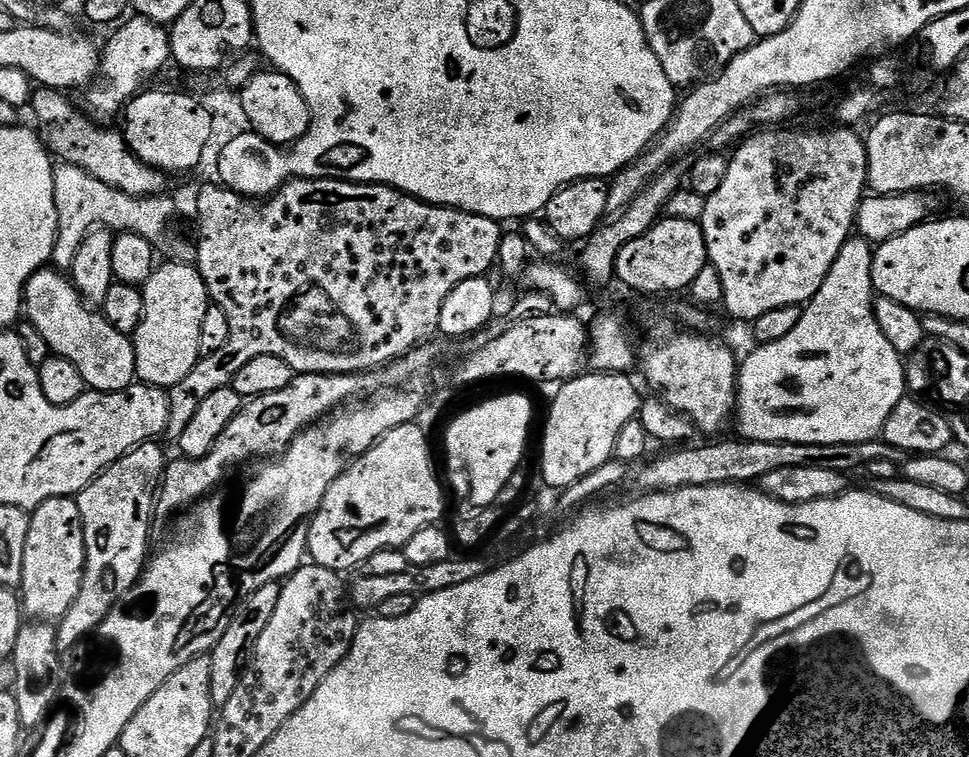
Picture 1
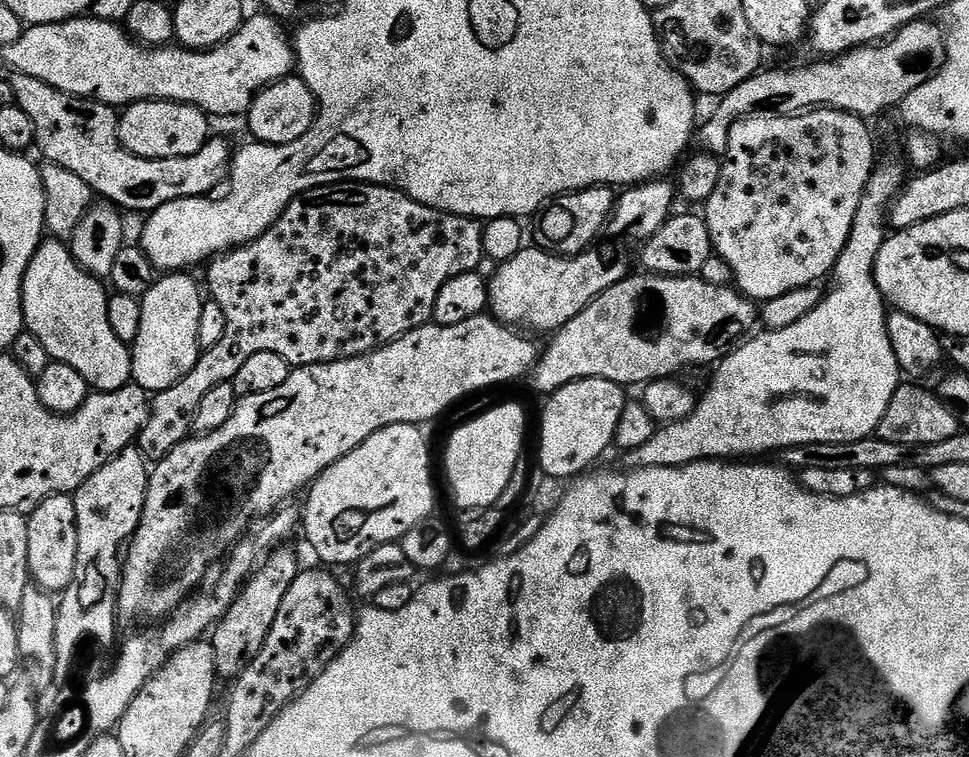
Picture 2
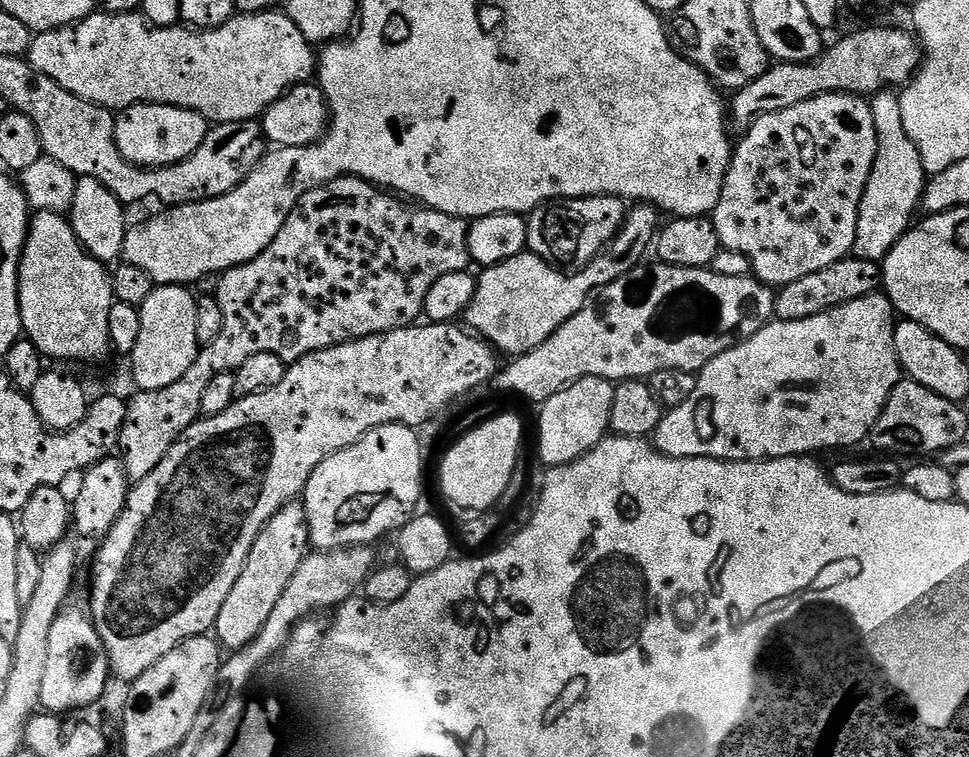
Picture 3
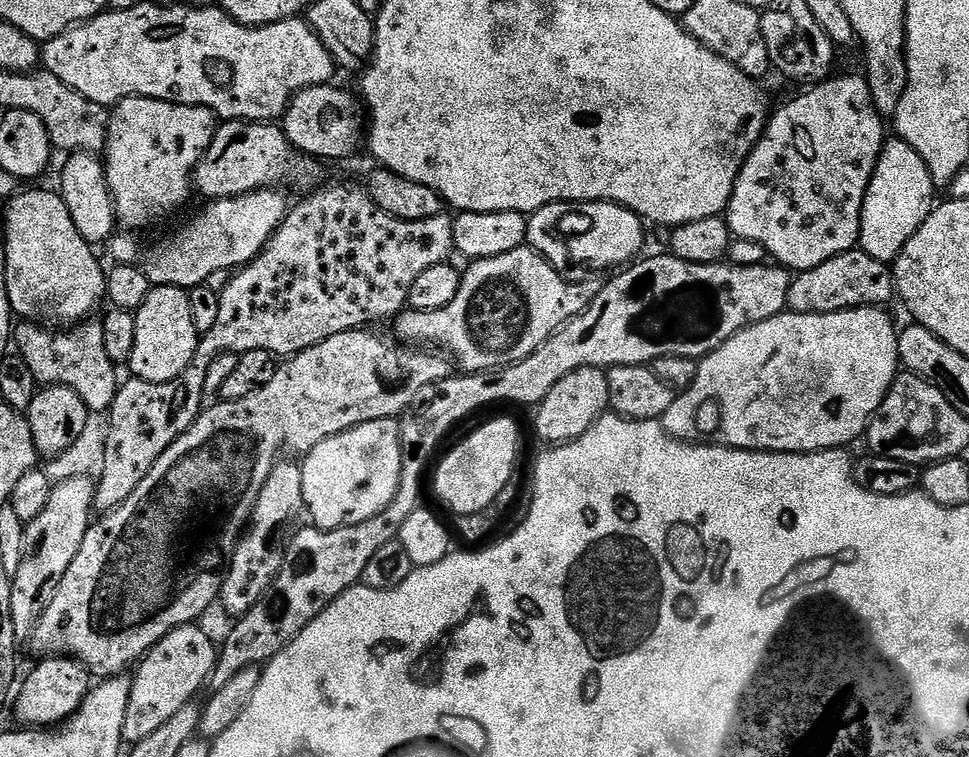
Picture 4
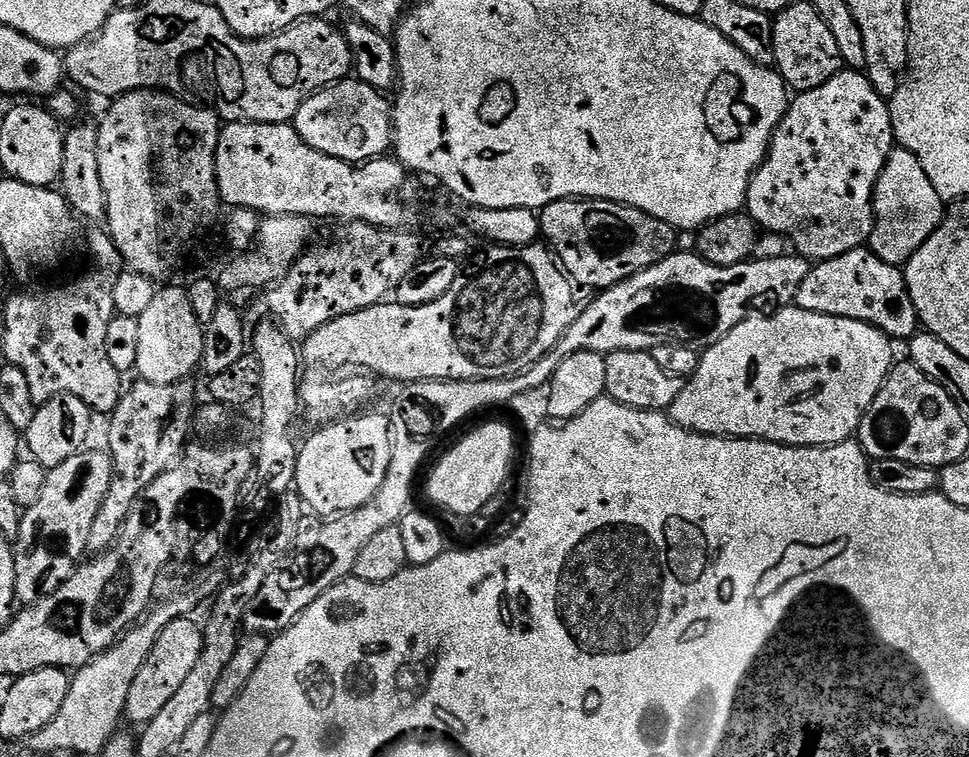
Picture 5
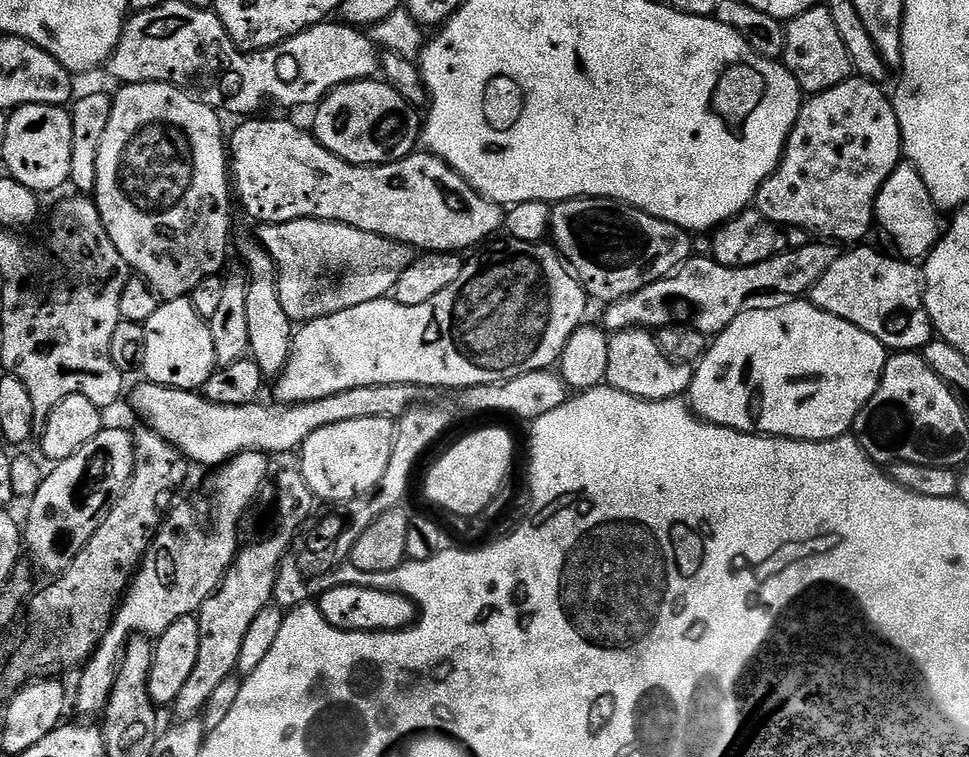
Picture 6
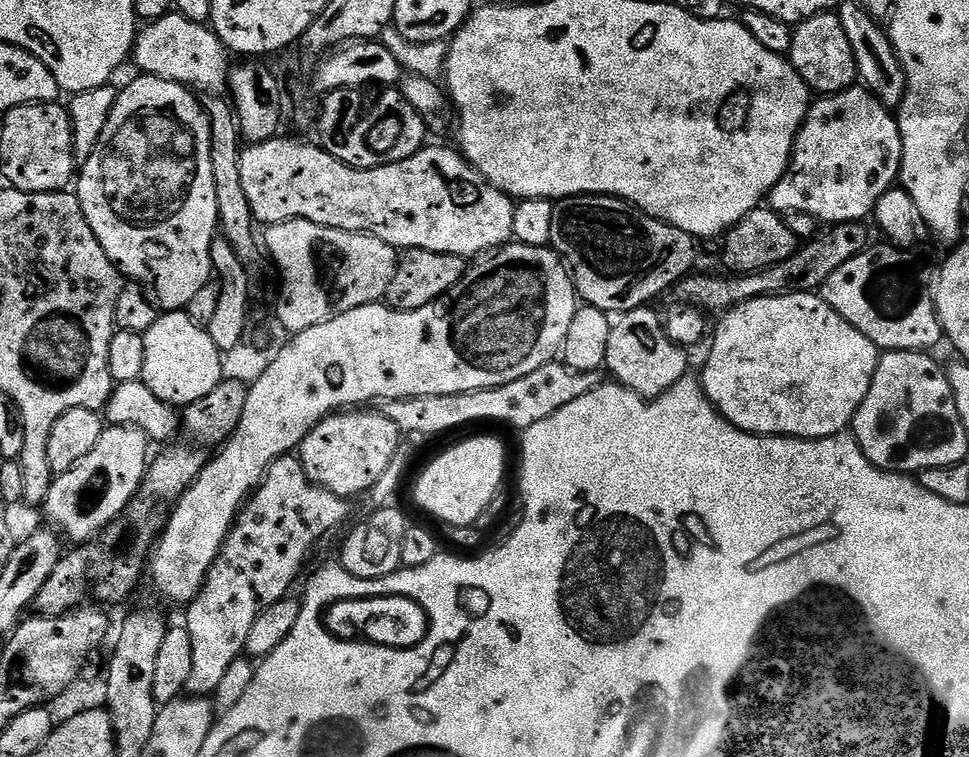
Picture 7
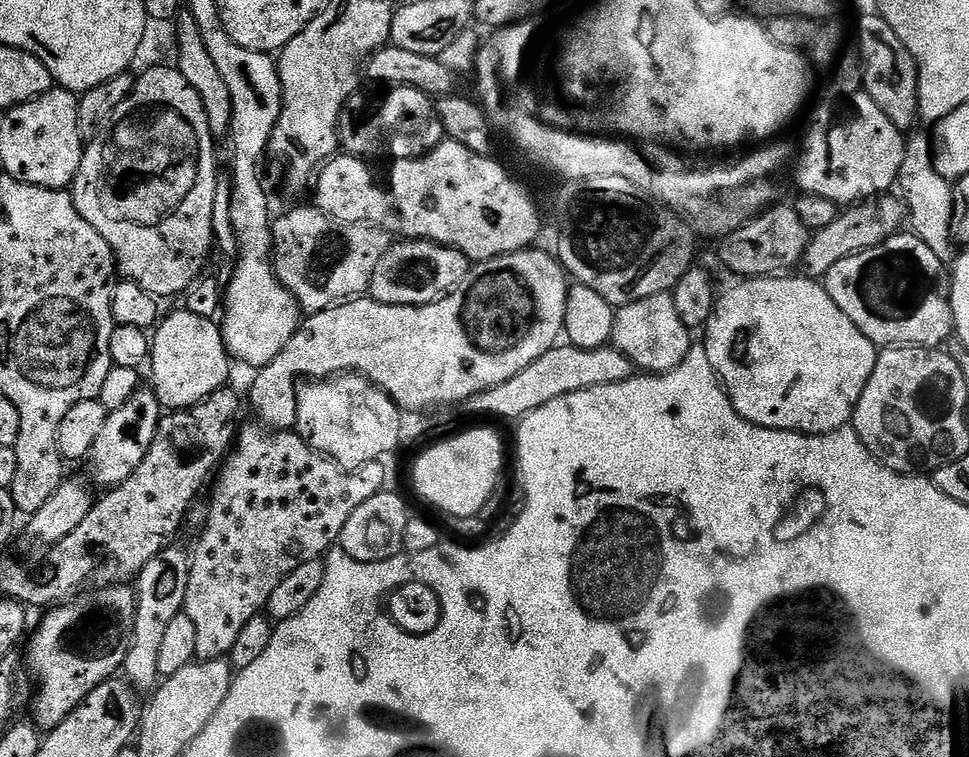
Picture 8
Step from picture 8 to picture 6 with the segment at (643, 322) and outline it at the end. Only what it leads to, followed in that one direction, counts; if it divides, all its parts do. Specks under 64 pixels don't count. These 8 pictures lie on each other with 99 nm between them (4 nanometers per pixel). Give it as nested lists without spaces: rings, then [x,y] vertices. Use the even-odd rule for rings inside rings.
[[[645,327],[613,332],[608,345],[610,346],[610,366],[606,384],[609,388],[622,390],[622,394],[630,394],[639,400],[674,400],[683,397],[692,384],[693,369],[681,366],[676,361],[668,359],[666,354],[662,354],[655,335]]]

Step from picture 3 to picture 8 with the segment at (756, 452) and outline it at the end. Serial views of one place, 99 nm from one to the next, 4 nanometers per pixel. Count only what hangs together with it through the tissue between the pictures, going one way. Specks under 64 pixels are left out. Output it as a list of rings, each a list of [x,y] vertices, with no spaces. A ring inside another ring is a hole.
[[[785,274],[782,276],[748,278],[737,284],[740,284],[737,288],[730,289],[725,296],[723,293],[717,299],[716,309],[712,312],[712,317],[710,317],[702,332],[702,335],[704,335],[702,343],[710,358],[710,366],[714,366],[716,379],[722,385],[724,391],[728,393],[734,410],[738,410],[738,414],[752,424],[757,424],[763,428],[782,430],[783,432],[802,432],[805,436],[824,436],[827,432],[845,427],[856,413],[856,407],[862,398],[862,390],[866,390],[866,382],[870,382],[870,374],[874,374],[878,355],[877,345],[872,344],[870,338],[866,338],[866,334],[862,334],[862,330],[858,330],[858,326],[854,326],[854,322],[850,322],[850,318],[846,318],[846,314],[842,314],[842,310],[838,310],[834,298],[830,298],[830,294],[824,288],[823,283],[817,282],[807,275]]]

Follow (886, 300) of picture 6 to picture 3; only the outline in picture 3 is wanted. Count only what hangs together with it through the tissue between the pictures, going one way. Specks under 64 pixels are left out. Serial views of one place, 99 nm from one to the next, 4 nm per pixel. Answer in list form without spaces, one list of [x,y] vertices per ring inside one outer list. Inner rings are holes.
[[[845,258],[834,266],[826,266],[826,270],[818,270],[814,274],[806,274],[806,278],[798,278],[798,282],[790,282],[785,288],[775,293],[776,315],[778,320],[801,320],[814,318],[818,314],[835,308],[837,304],[845,304],[863,296],[873,295],[881,287],[882,268],[875,260],[857,260]]]

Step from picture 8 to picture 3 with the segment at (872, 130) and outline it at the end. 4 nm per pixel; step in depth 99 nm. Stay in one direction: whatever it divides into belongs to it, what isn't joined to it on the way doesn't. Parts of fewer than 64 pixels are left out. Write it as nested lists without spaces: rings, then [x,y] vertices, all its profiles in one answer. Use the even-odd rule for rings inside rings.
[[[831,92],[810,98],[806,102],[798,102],[798,106],[790,106],[781,112],[759,116],[747,125],[740,144],[735,145],[732,161],[722,186],[722,194],[718,198],[718,206],[710,213],[712,225],[724,248],[742,254],[750,262],[752,275],[761,284],[767,284],[773,290],[785,288],[790,282],[798,282],[798,278],[806,278],[806,274],[814,274],[818,270],[826,270],[826,266],[834,266],[852,252],[858,230],[858,210],[862,202],[862,194],[866,190],[866,182],[870,178],[870,170],[876,157],[876,131],[874,130],[874,114],[871,103],[863,96],[851,96],[849,92]]]

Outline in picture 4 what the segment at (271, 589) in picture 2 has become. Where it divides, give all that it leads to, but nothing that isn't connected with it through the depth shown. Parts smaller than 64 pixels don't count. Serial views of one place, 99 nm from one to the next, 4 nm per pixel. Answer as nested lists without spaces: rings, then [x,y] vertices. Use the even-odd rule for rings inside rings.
[[[286,460],[277,461],[271,471],[266,486],[262,488],[255,510],[249,520],[249,526],[244,535],[237,541],[230,556],[227,572],[224,574],[222,590],[220,591],[219,607],[224,607],[232,615],[239,618],[247,614],[263,595],[273,587],[280,575],[283,555],[273,548],[270,540],[274,532],[286,523],[298,510],[304,508],[302,494],[302,476],[299,465]]]

